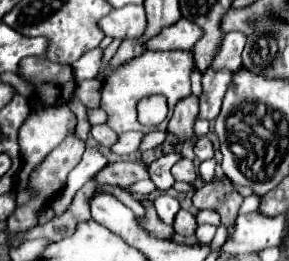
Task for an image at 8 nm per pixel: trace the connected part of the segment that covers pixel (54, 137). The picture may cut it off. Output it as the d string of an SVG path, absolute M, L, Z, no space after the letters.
M52 106L30 112L18 130L20 152L24 158L24 166L18 174L18 190L26 188L34 166L38 166L50 154L50 150L62 142L62 136L66 136L74 124L76 118L68 106Z

